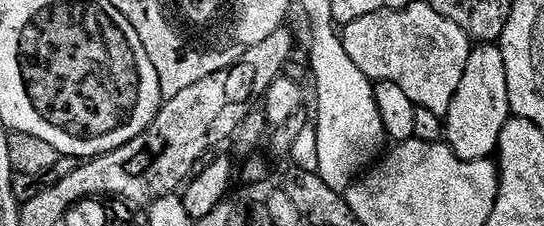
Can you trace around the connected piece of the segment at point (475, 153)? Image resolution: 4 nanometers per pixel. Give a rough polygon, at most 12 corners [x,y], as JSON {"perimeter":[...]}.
{"perimeter":[[475,47],[444,117],[461,160],[495,155],[512,116],[501,47]]}

